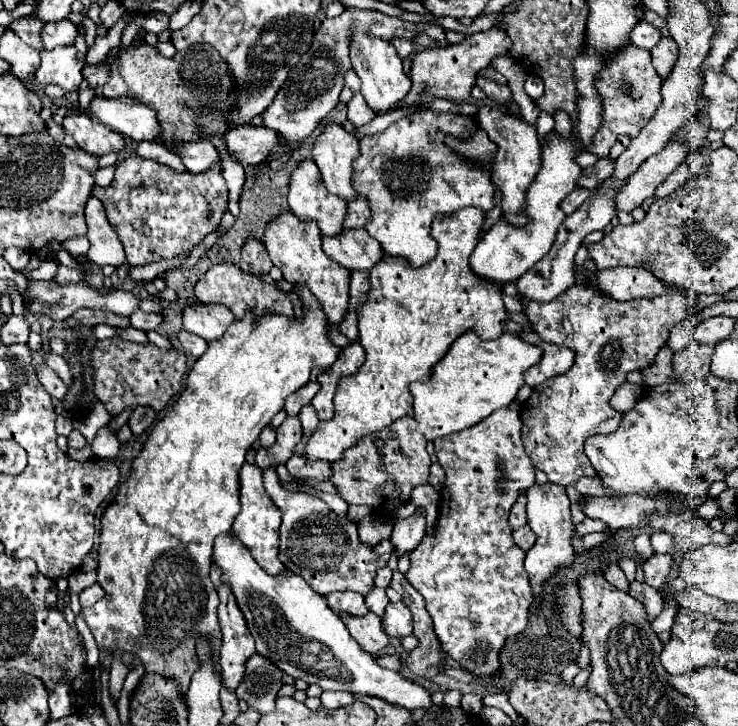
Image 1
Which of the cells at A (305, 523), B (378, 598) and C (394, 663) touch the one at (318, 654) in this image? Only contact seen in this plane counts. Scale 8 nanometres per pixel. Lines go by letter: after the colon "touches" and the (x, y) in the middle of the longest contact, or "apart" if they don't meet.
A: touches (306, 581)
B: apart
C: touches (384, 667)

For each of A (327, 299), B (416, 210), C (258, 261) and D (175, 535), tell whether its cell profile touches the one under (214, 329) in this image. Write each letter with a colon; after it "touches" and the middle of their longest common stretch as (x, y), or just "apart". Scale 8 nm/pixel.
A: apart
B: apart
C: apart
D: touches (223, 332)

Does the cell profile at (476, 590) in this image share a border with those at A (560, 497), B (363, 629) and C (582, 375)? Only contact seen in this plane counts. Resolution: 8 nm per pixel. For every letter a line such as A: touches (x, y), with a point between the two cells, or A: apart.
A: touches (529, 582)
B: apart
C: touches (522, 438)

